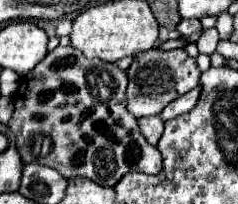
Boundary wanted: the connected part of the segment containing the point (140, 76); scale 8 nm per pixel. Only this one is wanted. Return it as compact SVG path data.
M151 49L149 53L147 51L139 53L127 71L127 77L129 77L127 109L129 109L129 113L133 113L137 119L149 117L149 115L159 115L165 105L169 105L183 93L197 87L199 75L201 75L201 71L197 69L195 59L189 57L183 49L173 49L173 51Z

